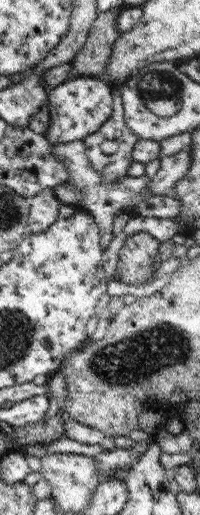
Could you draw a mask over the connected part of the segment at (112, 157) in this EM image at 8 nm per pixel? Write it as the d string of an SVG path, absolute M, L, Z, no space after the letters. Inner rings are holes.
M119 87L111 90L111 98L113 99L113 110L111 116L98 128L93 134L84 138L83 144L89 162L95 167L95 170L109 183L115 180L123 180L129 177L127 170L133 162L133 149L135 142L139 142L139 135L133 133L127 125L125 125L125 113L123 113L123 99Z

